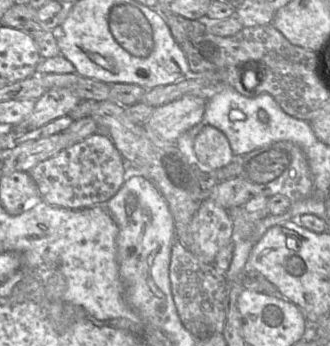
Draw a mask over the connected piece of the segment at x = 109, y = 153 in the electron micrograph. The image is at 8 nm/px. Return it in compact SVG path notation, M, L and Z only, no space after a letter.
M95 133L38 163L28 173L49 205L69 209L105 206L124 183L125 160L108 135Z

